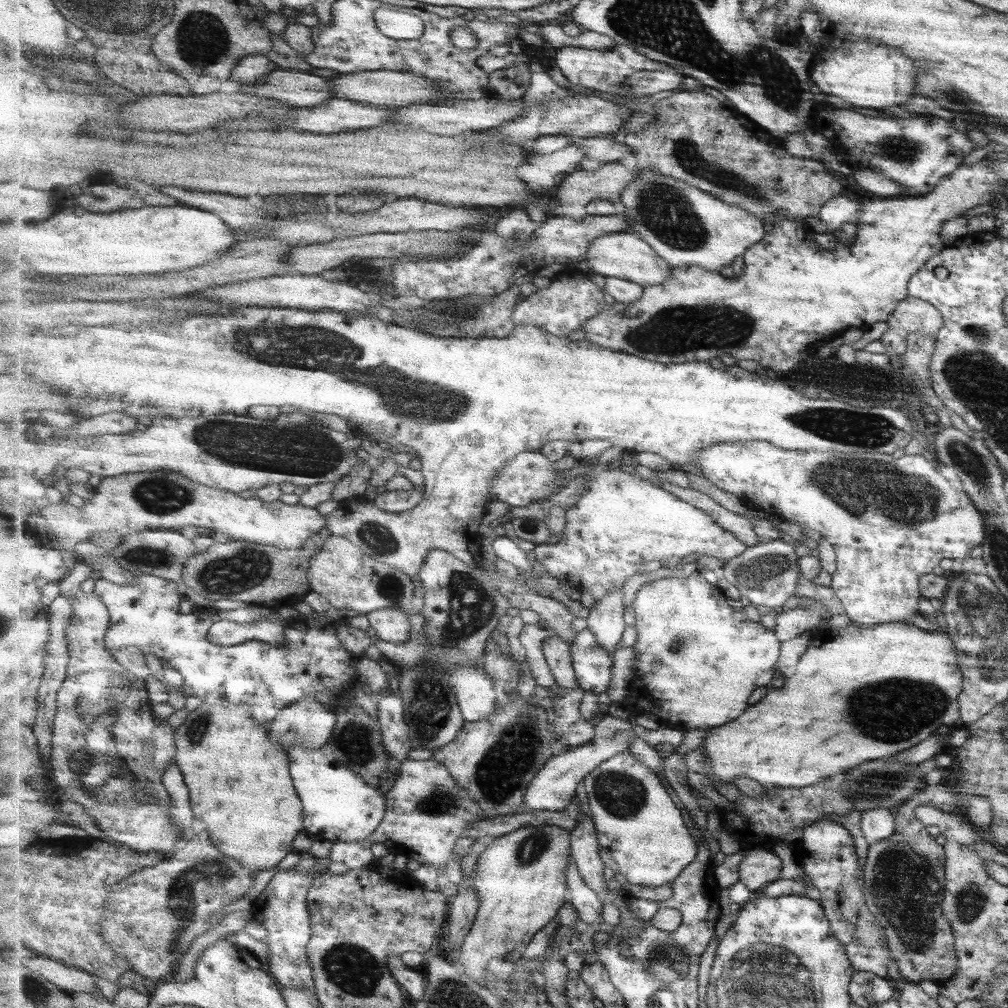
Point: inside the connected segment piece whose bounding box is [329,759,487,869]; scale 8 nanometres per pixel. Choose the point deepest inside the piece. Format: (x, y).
(426, 813)

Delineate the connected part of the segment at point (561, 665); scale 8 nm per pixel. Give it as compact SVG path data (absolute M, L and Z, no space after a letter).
M552 636L544 644L544 655L554 674L556 683L569 693L578 688L579 683L574 669L572 645L559 636Z

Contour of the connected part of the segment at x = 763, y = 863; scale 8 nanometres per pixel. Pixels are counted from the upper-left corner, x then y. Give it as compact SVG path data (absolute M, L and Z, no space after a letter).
M755 848L746 851L740 864L740 881L753 892L759 892L780 879L783 861L775 851Z

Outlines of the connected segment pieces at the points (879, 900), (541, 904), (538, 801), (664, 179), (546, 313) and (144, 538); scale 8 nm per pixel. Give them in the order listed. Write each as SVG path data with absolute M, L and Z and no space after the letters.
M926 784L903 806L894 810L897 832L883 842L869 846L862 872L863 893L867 908L885 929L890 954L897 962L903 982L920 980L946 981L956 967L952 930L942 915L940 903L943 891L943 850L919 824L915 807L931 806L943 812L956 812L959 798L951 788Z
M555 825L526 827L516 832L501 836L485 849L478 860L473 876L475 891L481 901L475 922L463 941L459 964L466 973L480 985L484 985L484 972L487 962L493 958L506 959L514 950L522 952L524 947L531 944L535 934L543 930L551 920L557 918L559 908L566 902L569 886L565 876L568 860L571 858L571 832Z
M611 715L602 717L595 725L595 736L590 744L586 744L574 749L566 749L560 754L556 755L545 764L545 767L540 771L534 780L527 788L524 808L515 814L521 812L533 812L534 810L563 812L571 805L571 801L576 798L576 786L579 782L583 782L587 778L587 774L591 774L596 770L605 760L626 751L629 751L638 737L634 724L629 720L622 720Z
M640 169L640 176L626 186L620 196L625 208L625 215L631 217L633 230L645 239L671 266L699 266L707 271L720 271L730 265L735 258L744 256L749 247L761 242L767 234L768 227L763 219L753 216L739 205L727 204L718 197L703 192L700 188L691 188L672 176L663 173Z
M563 277L552 282L547 288L538 290L535 295L523 298L515 310L513 321L516 326L531 325L545 329L554 336L567 337L569 332L579 330L585 323L595 319L607 307L605 292L587 278Z
M161 529L154 531L134 532L125 535L117 547L106 552L106 558L112 558L115 563L119 564L126 570L141 571L141 573L145 575L161 577L165 580L173 581L176 583L182 581L182 575L183 572L185 572L187 560L196 554L195 547L193 547L193 539L186 538L183 536L183 534L179 533L179 531Z

